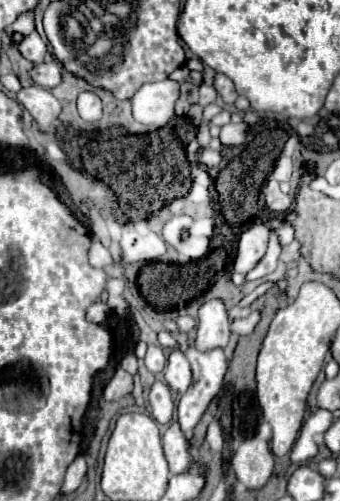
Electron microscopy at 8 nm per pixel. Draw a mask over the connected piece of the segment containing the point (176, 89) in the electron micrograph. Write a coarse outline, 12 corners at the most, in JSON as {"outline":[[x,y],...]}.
{"outline":[[180,83],[142,85],[132,97],[138,123],[164,127],[174,117]]}

